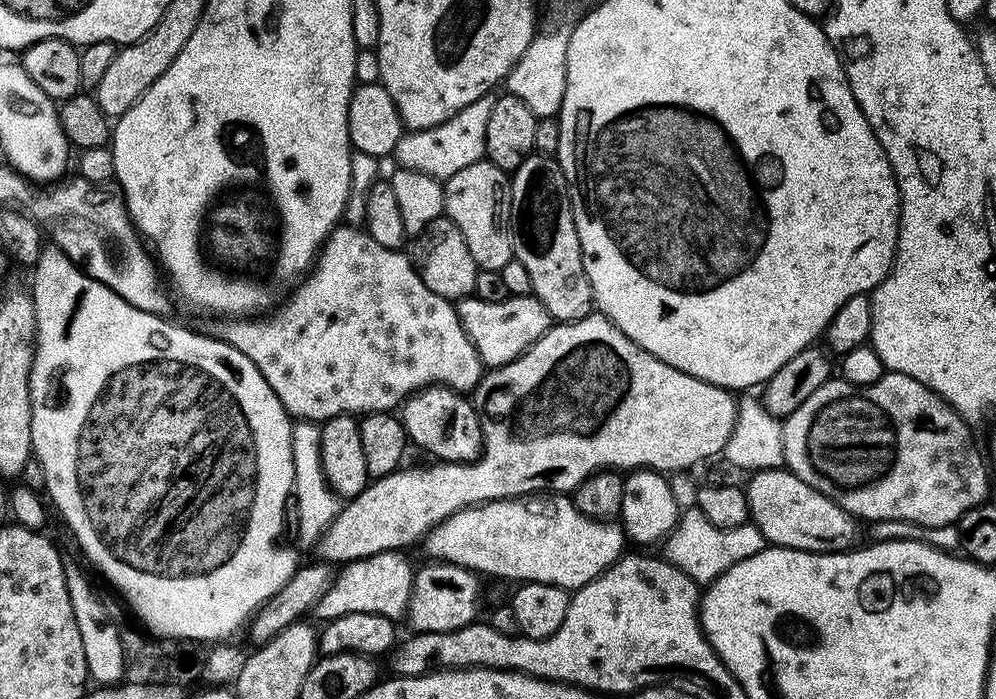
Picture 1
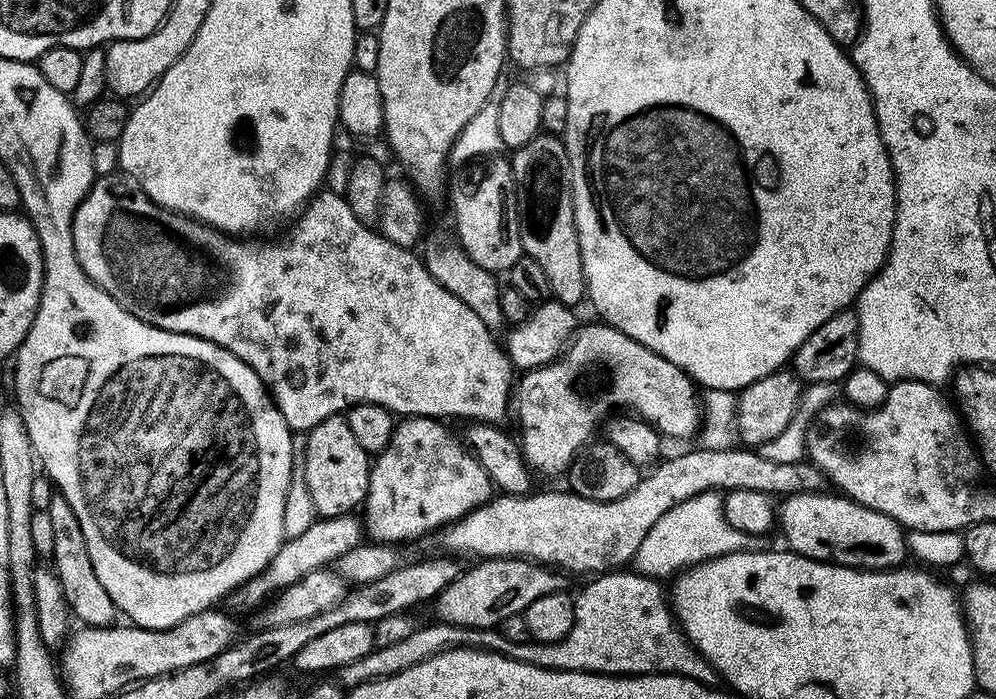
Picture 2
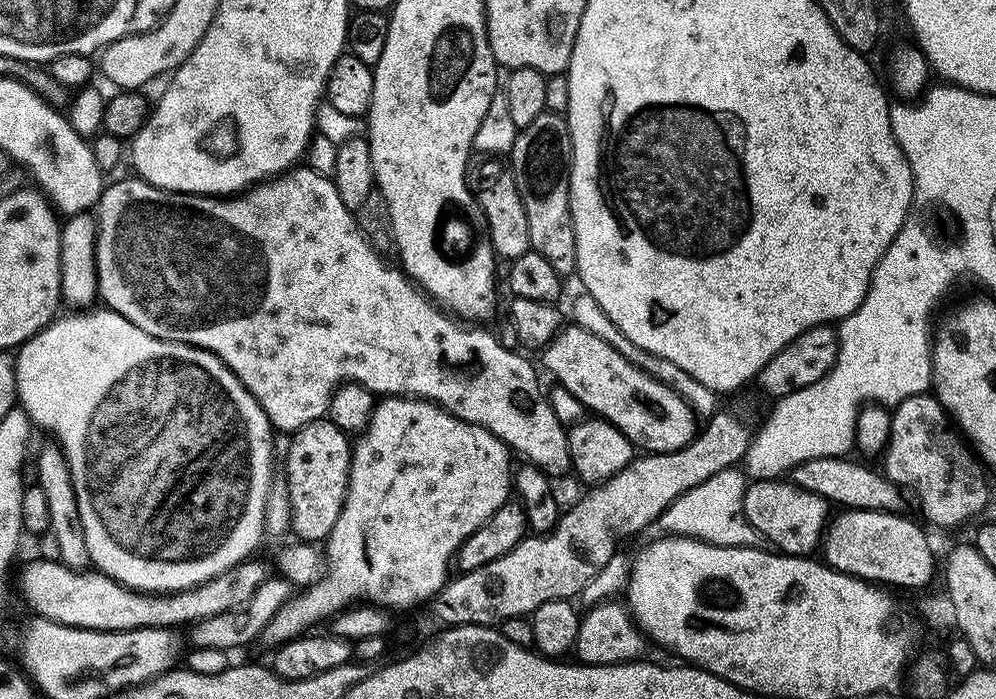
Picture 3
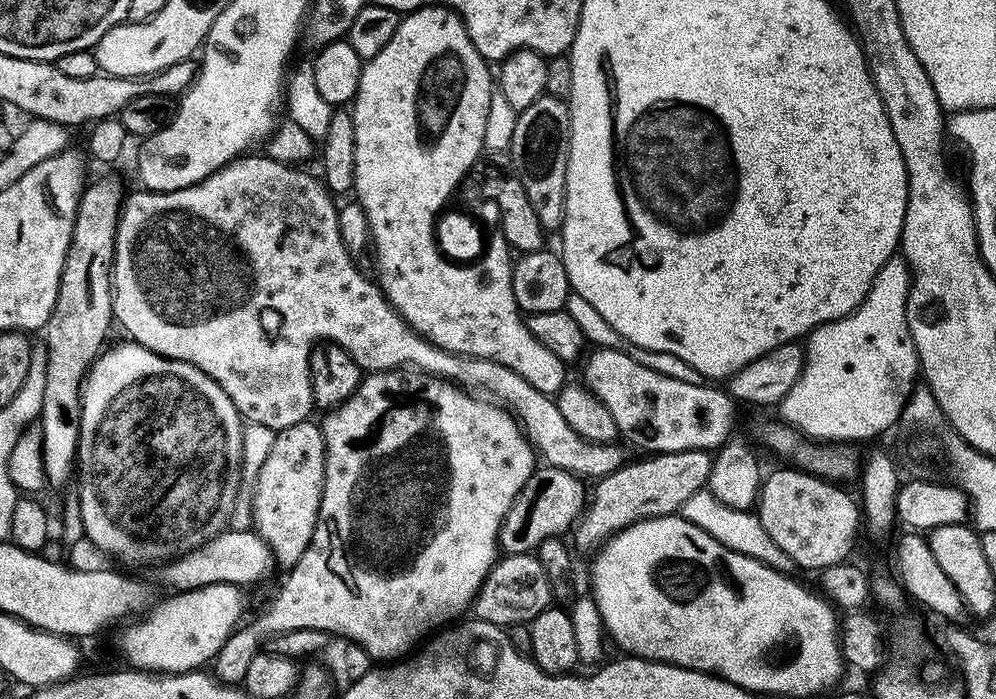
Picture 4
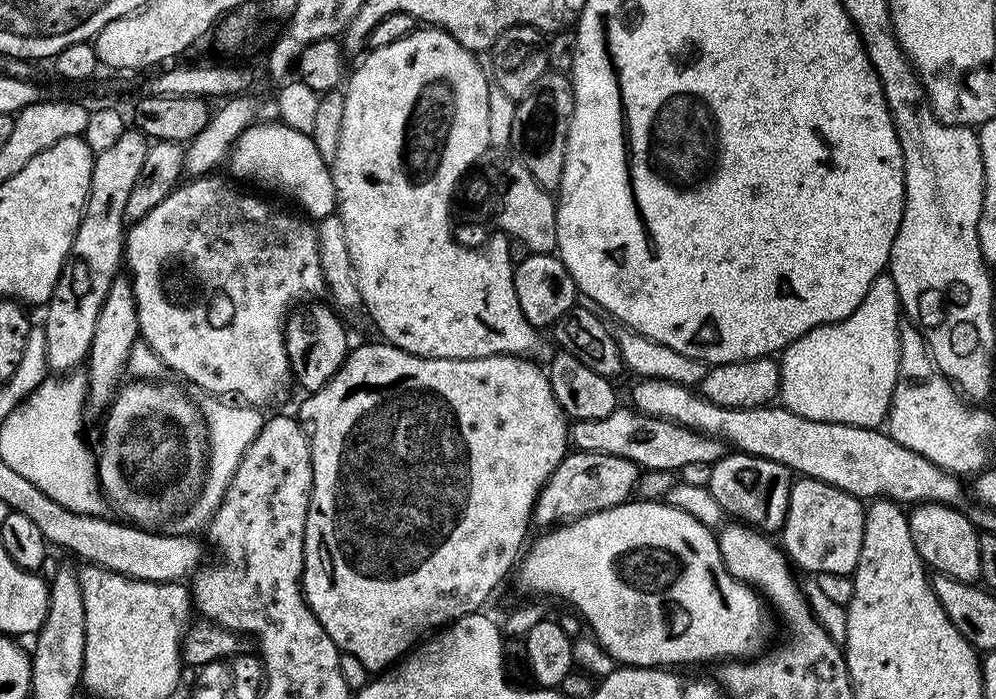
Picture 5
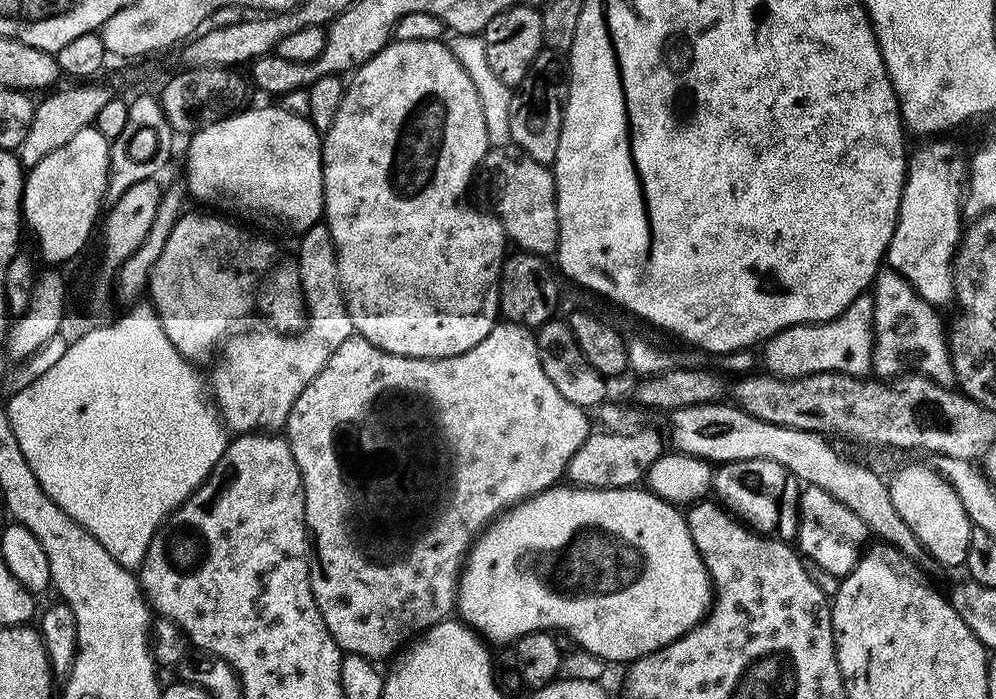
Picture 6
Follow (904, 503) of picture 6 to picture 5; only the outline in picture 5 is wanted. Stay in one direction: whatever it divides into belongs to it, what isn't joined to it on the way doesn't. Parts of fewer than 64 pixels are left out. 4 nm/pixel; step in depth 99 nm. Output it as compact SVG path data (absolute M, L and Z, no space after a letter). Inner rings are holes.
M920 502L907 513L910 534L920 559L929 569L939 575L951 576L954 580L976 582L980 580L978 566L978 542L980 532L971 519L960 513L959 507L935 502ZM913 511L913 512L912 512Z

